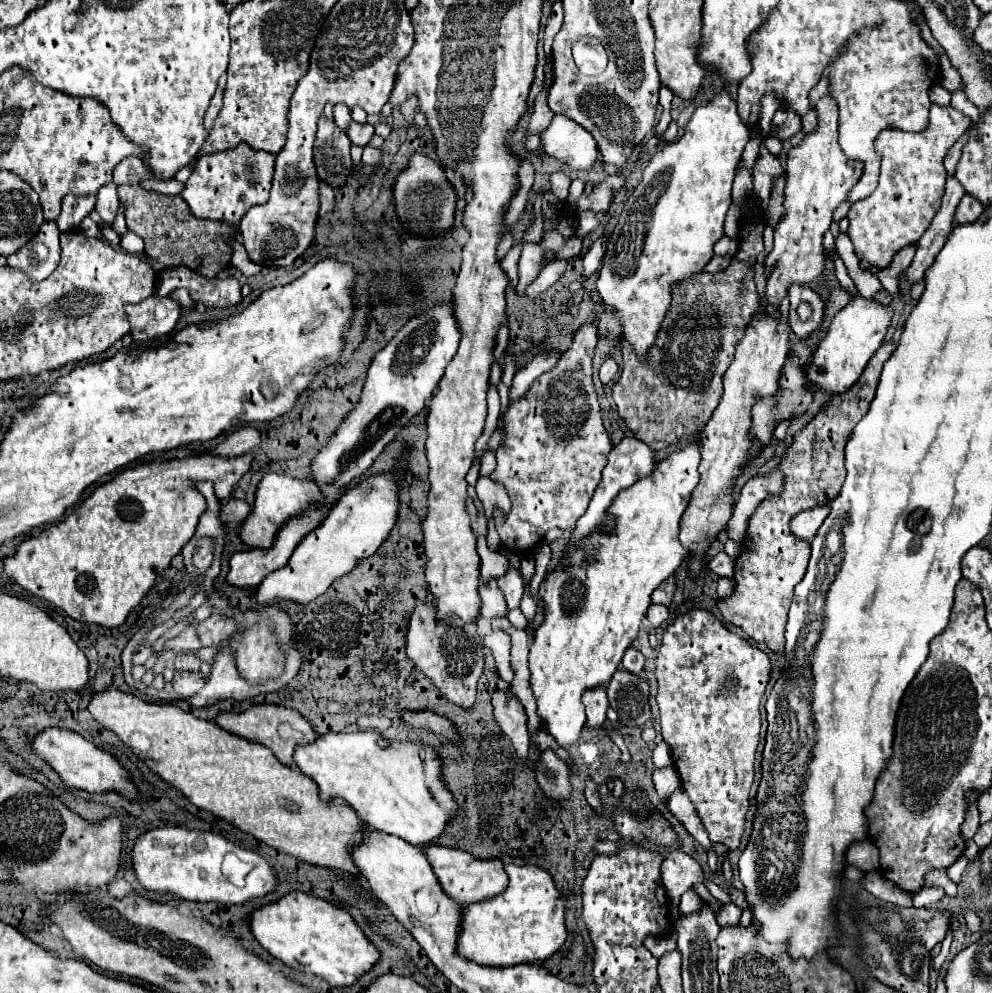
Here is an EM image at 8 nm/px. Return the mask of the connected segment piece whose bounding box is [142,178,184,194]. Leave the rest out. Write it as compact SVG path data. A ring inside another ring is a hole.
M166 180L166 182L156 182L156 184L142 184L142 188L148 188L148 190L156 190L156 192L168 192L168 194L180 194L182 192L182 188L184 188L184 184L182 182L178 182L178 180Z

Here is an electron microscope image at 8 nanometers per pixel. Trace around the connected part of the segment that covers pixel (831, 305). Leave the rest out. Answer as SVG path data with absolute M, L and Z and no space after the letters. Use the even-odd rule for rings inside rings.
M836 288L832 290L832 298L826 304L826 320L830 320L834 316L834 312L838 312L842 306L846 306L850 302L850 294L844 288Z

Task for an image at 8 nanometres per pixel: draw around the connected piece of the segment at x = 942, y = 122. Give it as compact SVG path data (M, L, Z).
M932 104L930 122L924 130L904 132L898 128L884 128L878 134L874 140L874 150L882 158L878 186L868 198L854 202L848 212L848 234L860 262L886 268L898 250L920 240L924 228L928 228L932 216L938 212L940 196L944 194L946 170L942 160L970 124L972 118L956 108Z

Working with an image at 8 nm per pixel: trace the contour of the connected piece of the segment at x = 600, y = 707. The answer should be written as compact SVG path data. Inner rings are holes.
M594 688L592 692L584 692L584 706L586 706L586 726L590 730L606 730L608 718L606 718L606 710L608 710L608 700L606 700L606 688Z

